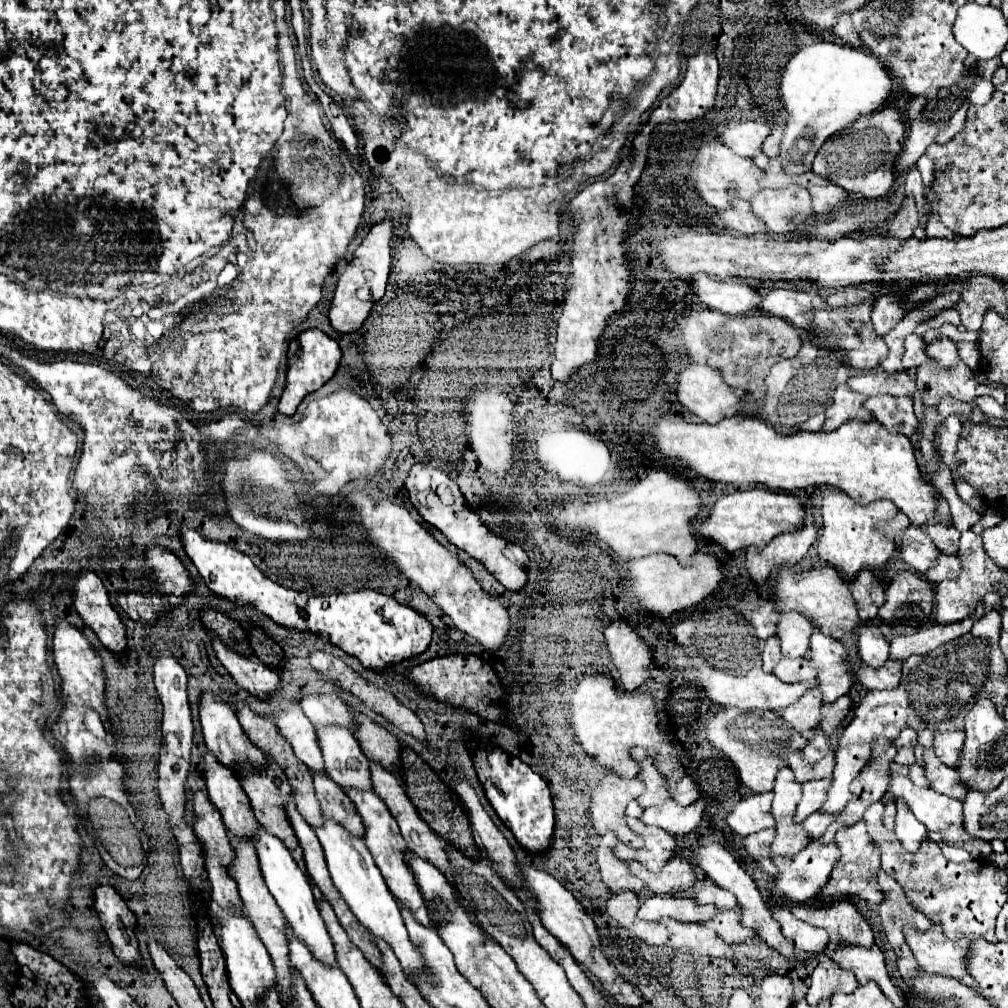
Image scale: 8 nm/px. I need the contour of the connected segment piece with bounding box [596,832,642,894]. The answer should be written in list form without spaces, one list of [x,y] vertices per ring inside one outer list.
[[[608,832],[602,836],[600,840],[600,846],[596,848],[596,862],[598,862],[598,868],[600,868],[600,876],[602,876],[602,882],[616,894],[616,892],[622,892],[622,890],[630,890],[630,892],[640,892],[642,890],[642,882],[632,876],[628,872],[628,866],[618,860],[614,854],[612,854],[612,848],[618,844],[618,838],[614,836],[614,832]]]

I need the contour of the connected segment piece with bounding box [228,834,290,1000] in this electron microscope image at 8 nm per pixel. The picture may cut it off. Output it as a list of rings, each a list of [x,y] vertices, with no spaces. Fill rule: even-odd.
[[[230,834],[230,844],[234,850],[234,860],[228,868],[230,878],[234,878],[236,886],[238,886],[238,894],[242,898],[242,906],[244,906],[244,914],[250,918],[250,922],[254,924],[260,940],[264,942],[266,950],[272,956],[276,974],[278,974],[278,984],[276,990],[280,992],[280,998],[286,1000],[290,996],[290,958],[288,958],[288,944],[286,944],[286,936],[284,936],[284,916],[276,904],[276,900],[270,896],[264,880],[262,880],[262,872],[258,868],[258,856],[254,852],[254,844],[250,838],[238,838]]]

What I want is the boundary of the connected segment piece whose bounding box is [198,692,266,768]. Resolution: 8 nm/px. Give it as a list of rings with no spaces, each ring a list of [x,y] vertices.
[[[204,692],[200,696],[200,724],[202,724],[202,732],[204,732],[204,742],[208,746],[210,752],[214,752],[214,756],[218,756],[218,760],[222,764],[226,764],[228,768],[234,768],[238,762],[246,762],[246,764],[266,764],[264,752],[260,748],[256,748],[250,738],[246,736],[246,732],[242,730],[234,710],[220,700],[220,696],[216,696],[214,692]]]

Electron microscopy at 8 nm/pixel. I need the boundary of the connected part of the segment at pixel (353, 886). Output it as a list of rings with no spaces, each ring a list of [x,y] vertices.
[[[324,818],[322,826],[312,826],[312,830],[314,830],[314,834],[318,836],[318,840],[324,848],[326,864],[328,864],[332,882],[338,888],[338,892],[342,894],[342,898],[346,900],[346,904],[350,906],[350,910],[354,912],[354,916],[358,918],[358,922],[364,928],[368,928],[372,934],[384,938],[390,944],[390,948],[398,956],[406,976],[418,972],[424,966],[424,960],[422,960],[420,952],[412,946],[412,942],[408,938],[408,932],[406,932],[406,926],[402,922],[398,904],[392,898],[390,890],[386,888],[386,882],[384,882],[378,866],[374,864],[374,858],[370,856],[364,840],[358,838],[358,836],[352,836],[334,818]]]

